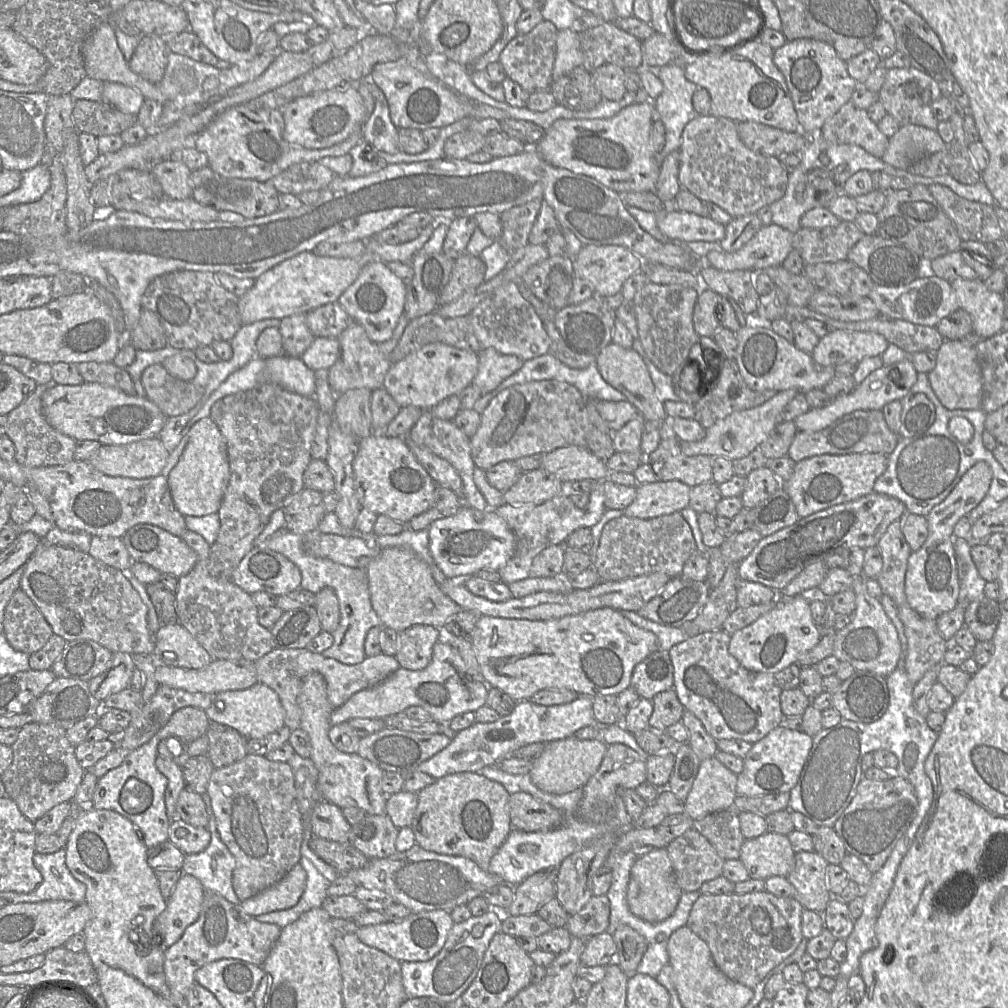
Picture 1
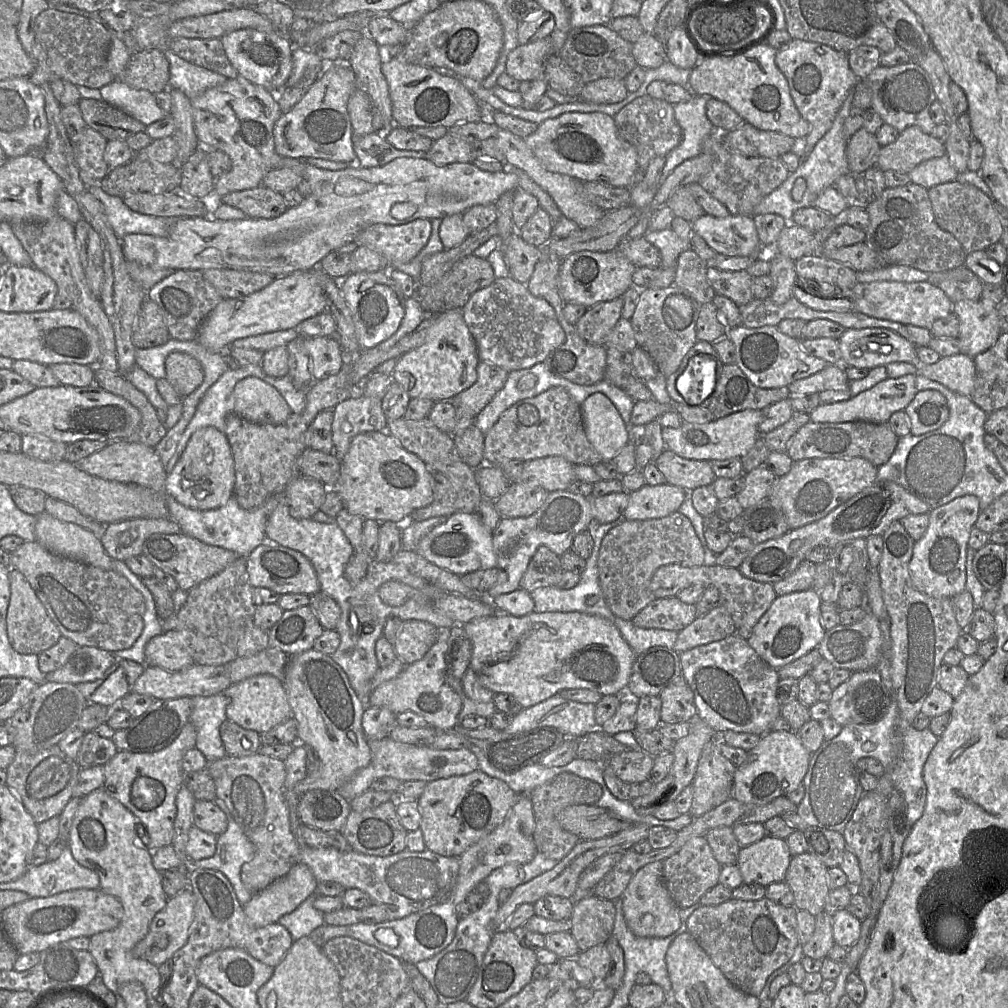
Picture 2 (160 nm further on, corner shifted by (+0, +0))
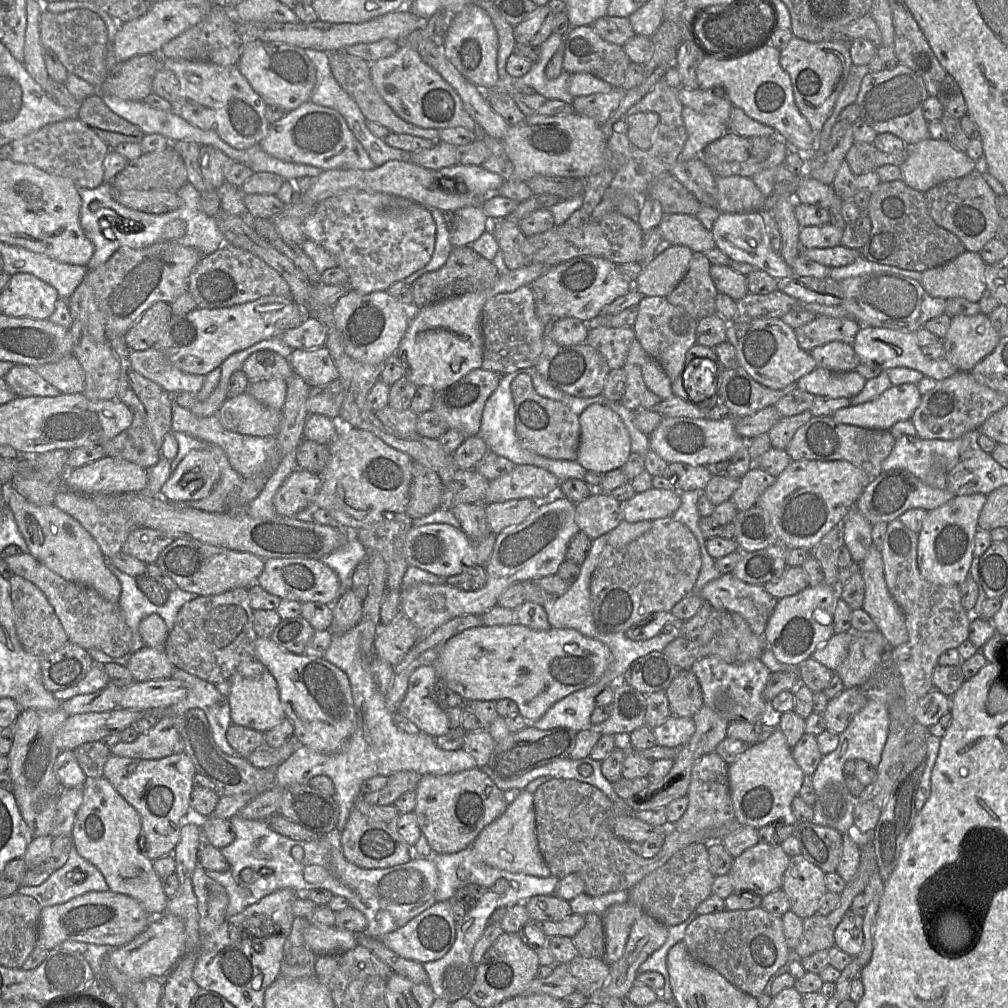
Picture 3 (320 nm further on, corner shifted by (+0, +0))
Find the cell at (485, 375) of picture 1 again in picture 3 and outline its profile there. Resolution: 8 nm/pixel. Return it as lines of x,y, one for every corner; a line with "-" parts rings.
482,367
472,370
454,384
437,391
432,410
446,422
448,429
459,430
465,438
478,435
485,403
498,387
501,378
501,374

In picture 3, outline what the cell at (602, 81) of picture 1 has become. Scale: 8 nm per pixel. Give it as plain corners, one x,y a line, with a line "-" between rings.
614,87
608,93
575,97
572,106
577,114
592,118
599,125
603,125
618,108
624,94
621,87

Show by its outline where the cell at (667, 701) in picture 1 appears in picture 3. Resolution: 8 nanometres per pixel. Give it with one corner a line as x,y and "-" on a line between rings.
680,670
665,692
671,716
692,718
704,705
700,683
691,670

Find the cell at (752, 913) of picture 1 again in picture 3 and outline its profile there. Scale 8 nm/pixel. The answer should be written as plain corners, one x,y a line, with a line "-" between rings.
761,906
749,910
723,910
699,915
687,926
683,941
694,960
715,969
733,986
755,998
763,995
770,977
789,958
796,958
784,935
782,916
773,915

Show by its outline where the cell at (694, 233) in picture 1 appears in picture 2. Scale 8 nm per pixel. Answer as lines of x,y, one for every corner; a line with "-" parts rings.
704,213
691,222
691,227
692,233
702,237
716,253
751,257
764,254
753,216
715,217

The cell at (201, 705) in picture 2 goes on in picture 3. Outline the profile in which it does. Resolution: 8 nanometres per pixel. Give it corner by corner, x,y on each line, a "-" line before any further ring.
175,669
172,678
184,684
187,695
167,709
177,716
190,709
201,709
207,717
217,746
229,756
237,755
226,739
227,729
232,724
228,698
221,695
214,684
181,669

